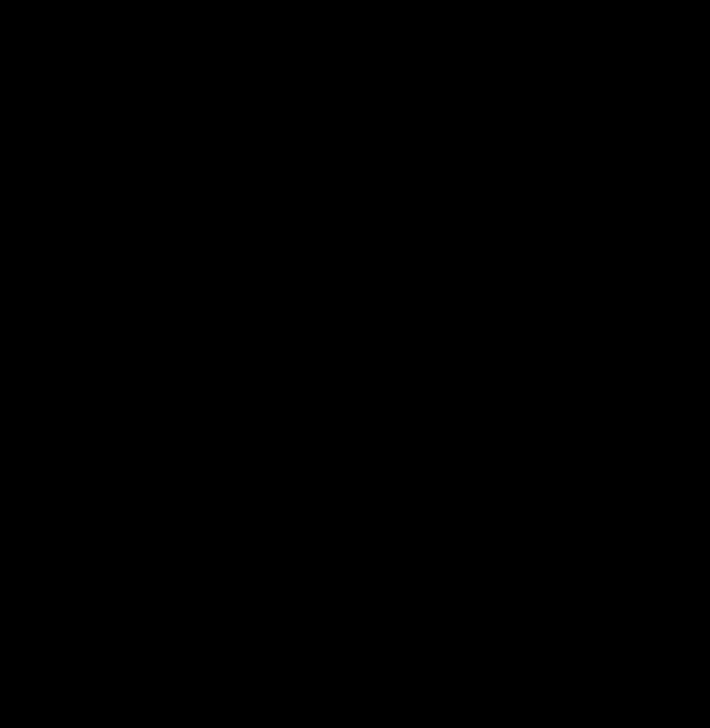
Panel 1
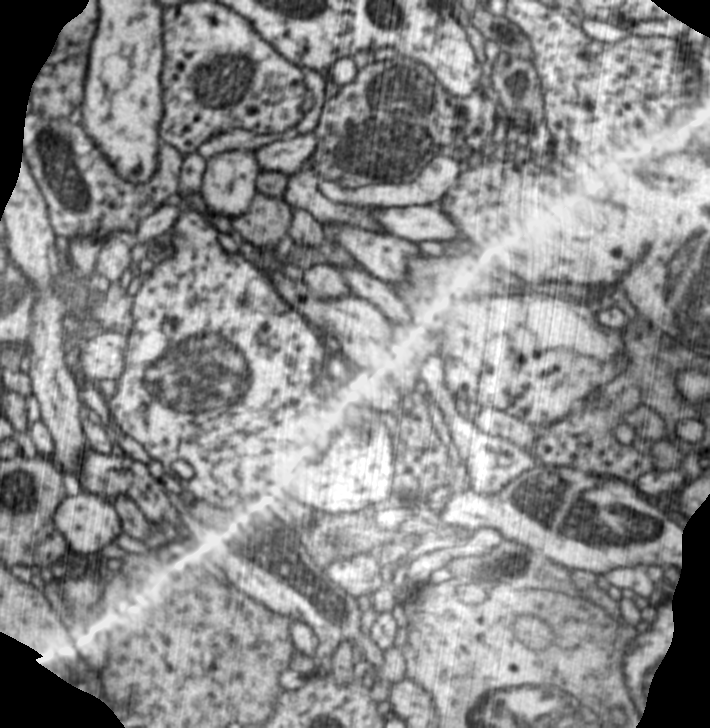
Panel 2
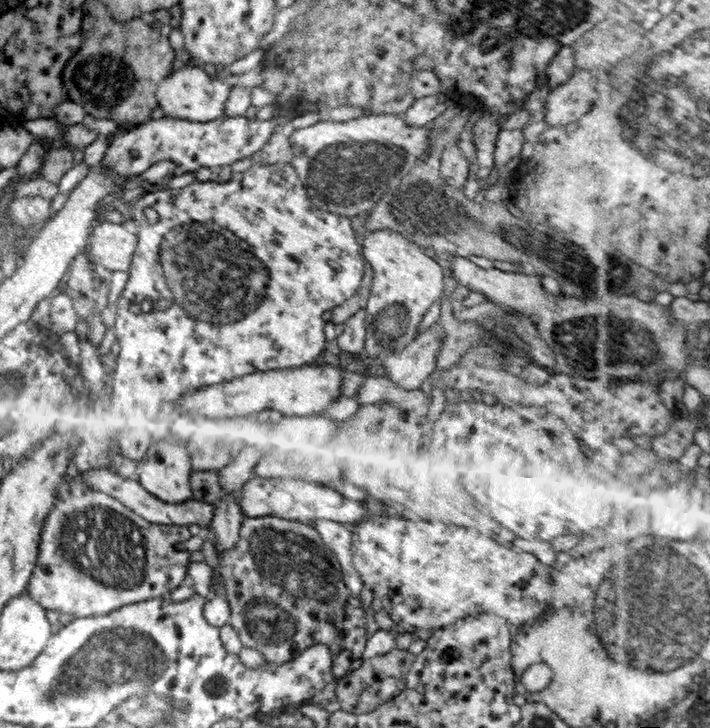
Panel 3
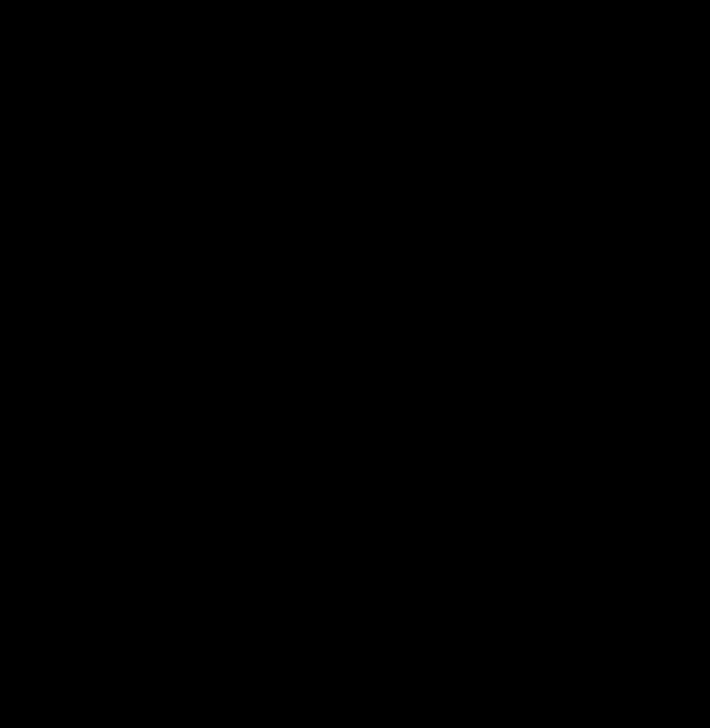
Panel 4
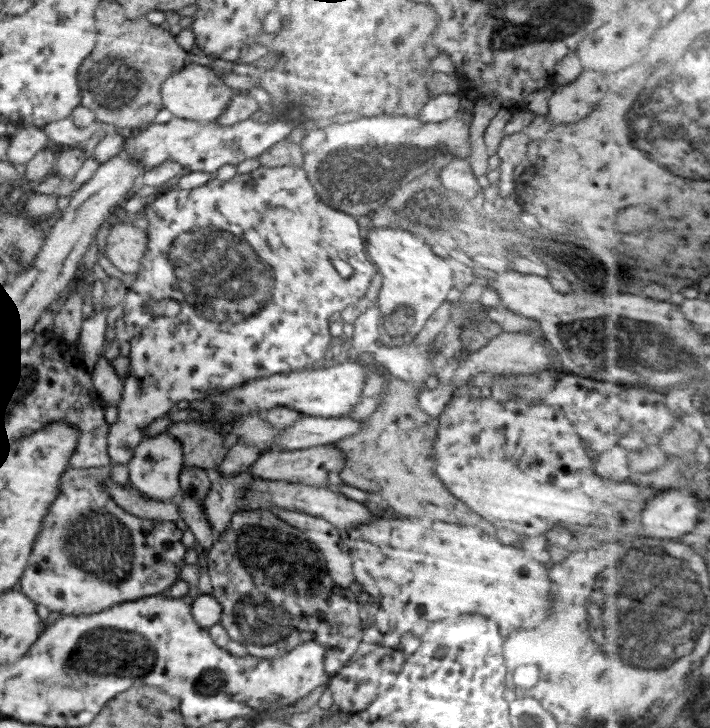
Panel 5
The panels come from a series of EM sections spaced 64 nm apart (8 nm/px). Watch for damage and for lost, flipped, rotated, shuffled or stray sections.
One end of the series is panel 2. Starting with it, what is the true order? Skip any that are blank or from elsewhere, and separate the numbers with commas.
2, 5, 3

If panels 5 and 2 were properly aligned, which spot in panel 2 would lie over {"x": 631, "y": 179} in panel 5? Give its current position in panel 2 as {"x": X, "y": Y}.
{"x": 505, "y": 662}

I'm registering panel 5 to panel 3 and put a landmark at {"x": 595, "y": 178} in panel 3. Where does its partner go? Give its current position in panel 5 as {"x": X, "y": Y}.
{"x": 605, "y": 180}

